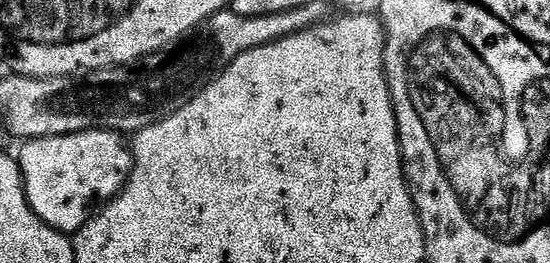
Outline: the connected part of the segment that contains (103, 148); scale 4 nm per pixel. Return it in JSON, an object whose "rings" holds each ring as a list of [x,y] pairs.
{"rings":[[[88,130],[70,135],[46,135],[27,140],[20,146],[16,158],[31,209],[46,224],[65,235],[77,234],[102,204],[113,199],[134,167],[131,142],[119,131]]]}

